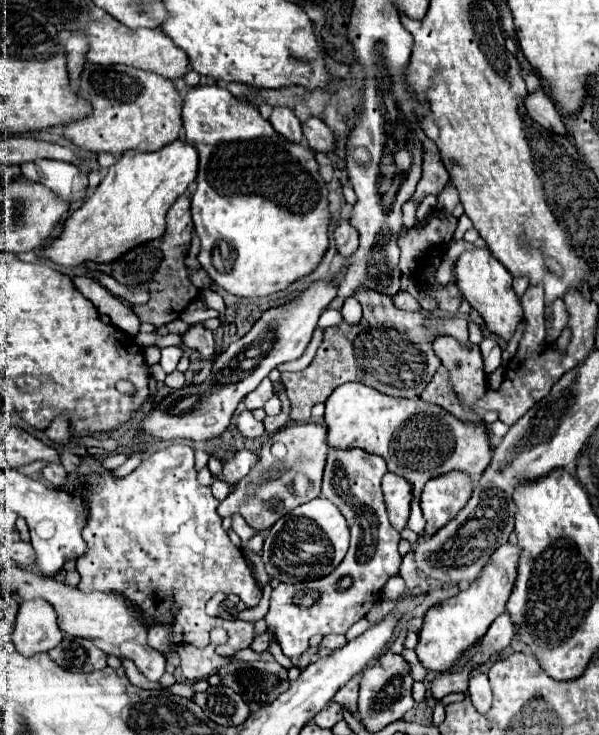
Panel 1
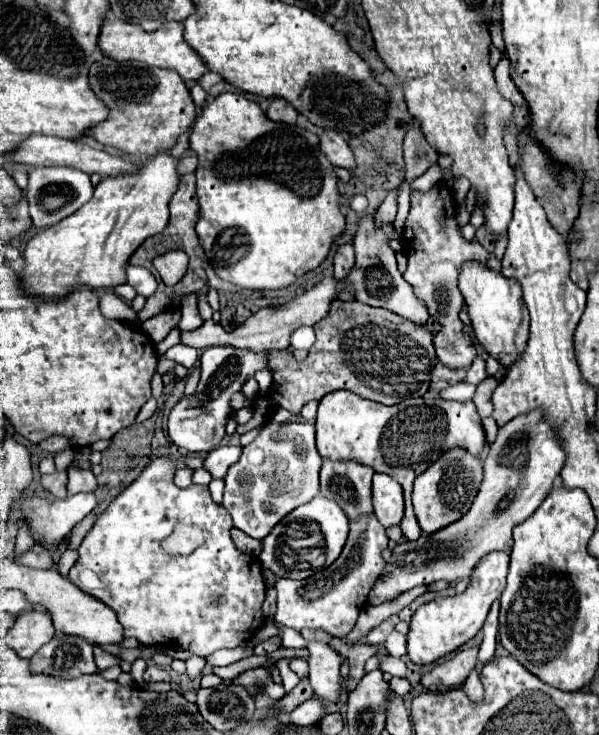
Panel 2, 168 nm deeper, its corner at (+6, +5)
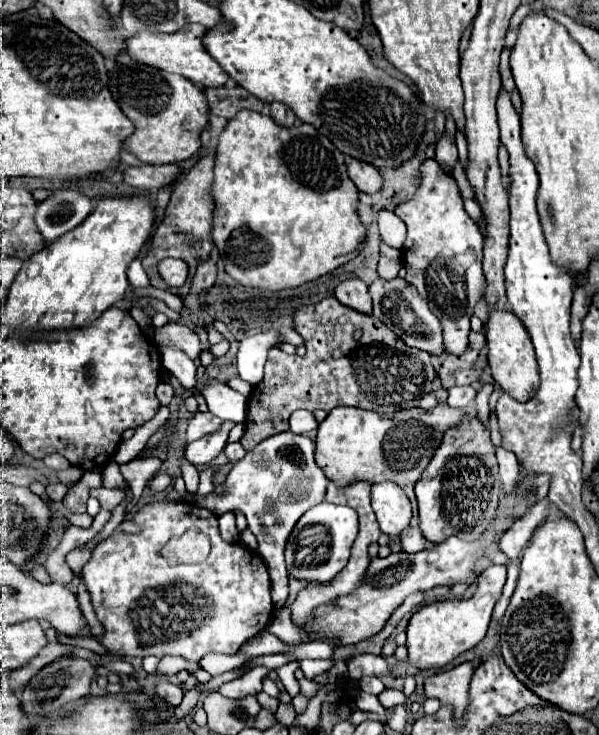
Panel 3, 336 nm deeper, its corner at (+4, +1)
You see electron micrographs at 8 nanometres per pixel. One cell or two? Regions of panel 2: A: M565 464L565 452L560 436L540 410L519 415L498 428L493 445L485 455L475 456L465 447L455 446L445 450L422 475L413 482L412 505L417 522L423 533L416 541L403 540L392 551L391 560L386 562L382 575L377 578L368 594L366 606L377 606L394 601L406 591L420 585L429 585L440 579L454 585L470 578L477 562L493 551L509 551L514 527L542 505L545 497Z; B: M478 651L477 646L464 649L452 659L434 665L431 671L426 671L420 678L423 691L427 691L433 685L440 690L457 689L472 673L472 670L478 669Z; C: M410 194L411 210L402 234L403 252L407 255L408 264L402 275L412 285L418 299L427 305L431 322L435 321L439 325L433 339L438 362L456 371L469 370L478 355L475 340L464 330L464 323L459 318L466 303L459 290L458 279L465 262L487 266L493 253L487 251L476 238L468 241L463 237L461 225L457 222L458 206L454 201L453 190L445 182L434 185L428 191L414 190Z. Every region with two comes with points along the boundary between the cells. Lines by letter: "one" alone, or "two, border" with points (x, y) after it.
A: two, border (483, 455), (482, 481), (468, 510), (456, 521), (427, 535)
B: one
C: one

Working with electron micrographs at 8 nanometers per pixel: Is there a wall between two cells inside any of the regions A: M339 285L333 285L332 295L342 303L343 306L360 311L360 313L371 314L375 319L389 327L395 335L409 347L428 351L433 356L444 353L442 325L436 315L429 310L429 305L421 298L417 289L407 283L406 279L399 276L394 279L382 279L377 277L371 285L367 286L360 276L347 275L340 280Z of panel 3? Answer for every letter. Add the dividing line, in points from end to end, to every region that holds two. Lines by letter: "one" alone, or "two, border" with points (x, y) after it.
A: two, border (368, 286), (367, 292), (371, 300), (370, 313)

